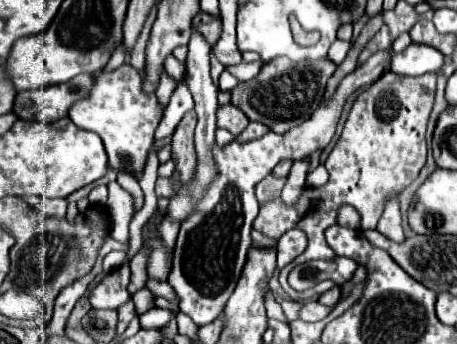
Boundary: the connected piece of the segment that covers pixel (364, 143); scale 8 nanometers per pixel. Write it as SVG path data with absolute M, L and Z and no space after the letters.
M382 75L378 81L374 81L366 91L362 91L354 105L352 111L346 119L344 131L336 143L336 147L332 149L332 153L326 159L326 169L330 173L330 179L326 185L322 187L308 187L306 191L302 191L302 195L292 203L286 205L280 197L278 199L270 199L260 203L260 213L254 221L254 229L260 231L262 235L278 241L288 229L302 229L308 235L308 247L306 251L296 259L288 264L282 271L280 271L280 285L282 289L290 295L290 299L294 301L302 301L308 299L308 293L296 293L294 289L286 283L286 277L296 265L308 261L308 259L334 259L336 251L332 247L328 247L328 243L324 241L324 229L338 225L338 211L342 205L350 205L360 213L360 229L376 229L378 219L382 215L382 203L384 197L390 191L402 191L404 187L408 187L420 173L420 169L426 163L426 123L428 123L428 115L432 111L432 103L434 103L434 91L436 91L436 75L420 75L420 77L402 77L402 75Z

